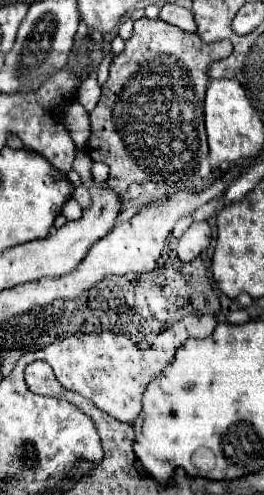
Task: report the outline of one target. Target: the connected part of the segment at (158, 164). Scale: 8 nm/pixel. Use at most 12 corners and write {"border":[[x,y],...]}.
{"border":[[137,19],[91,111],[123,197],[207,157],[203,99],[231,41]]}

